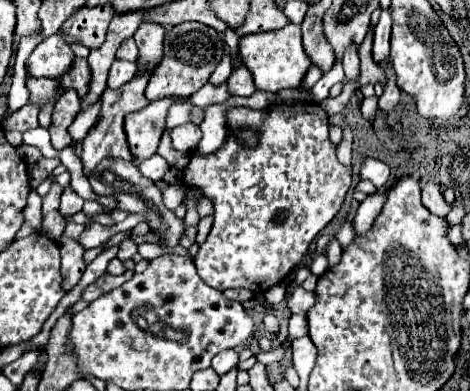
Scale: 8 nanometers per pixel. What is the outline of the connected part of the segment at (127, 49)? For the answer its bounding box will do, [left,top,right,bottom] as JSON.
[116,38,138,62]

